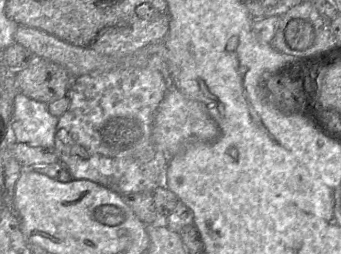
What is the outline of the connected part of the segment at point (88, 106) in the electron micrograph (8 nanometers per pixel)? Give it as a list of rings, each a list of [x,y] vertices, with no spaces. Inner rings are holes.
[[[146,68],[114,69],[73,77],[67,92],[70,106],[58,118],[52,148],[58,162],[68,170],[72,179],[90,180],[120,195],[150,192],[155,186],[163,185],[169,158],[155,148],[152,127],[155,113],[166,92],[165,76],[158,70]]]

